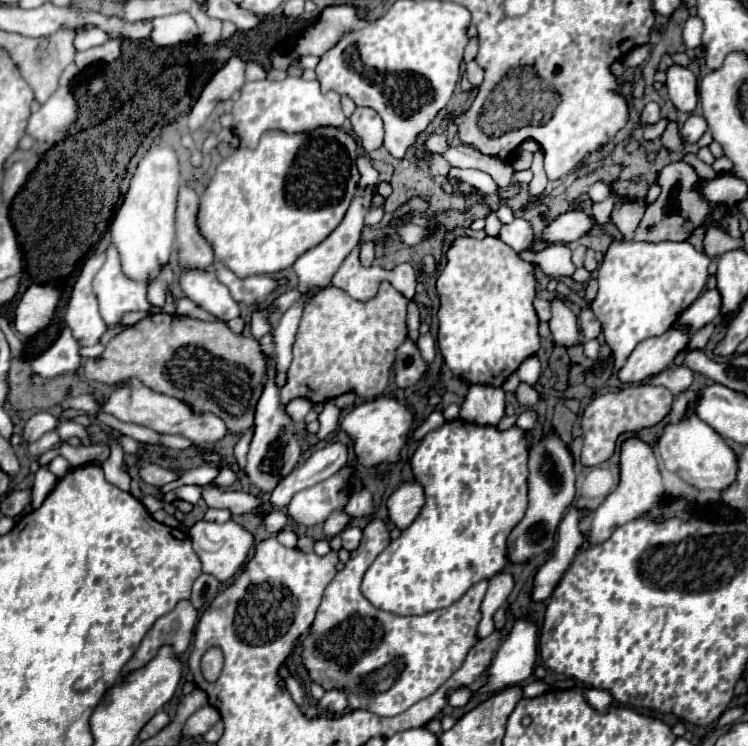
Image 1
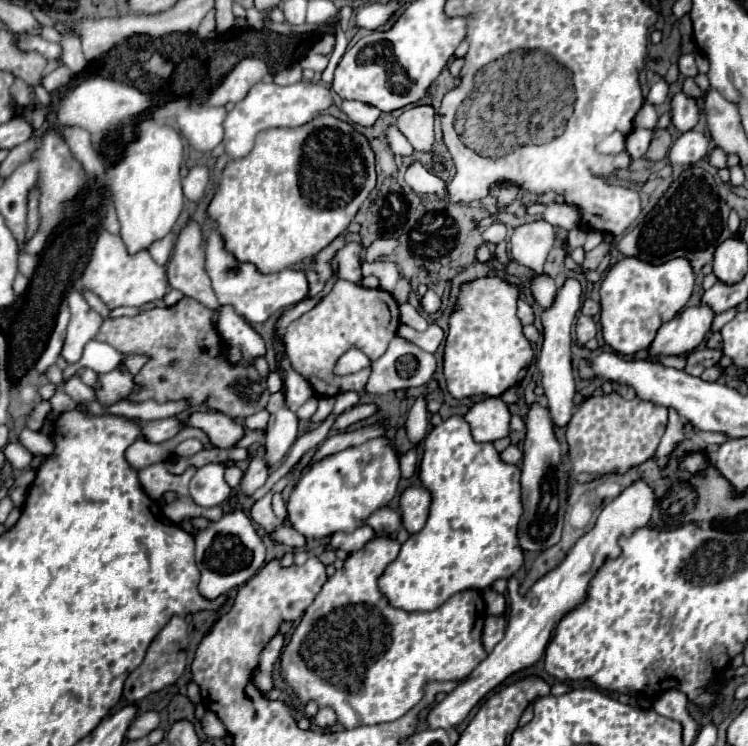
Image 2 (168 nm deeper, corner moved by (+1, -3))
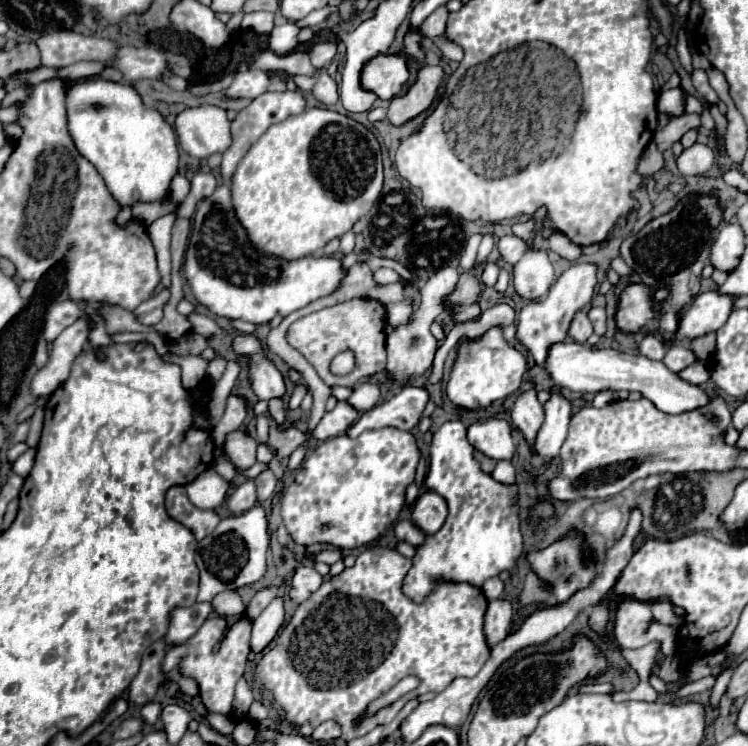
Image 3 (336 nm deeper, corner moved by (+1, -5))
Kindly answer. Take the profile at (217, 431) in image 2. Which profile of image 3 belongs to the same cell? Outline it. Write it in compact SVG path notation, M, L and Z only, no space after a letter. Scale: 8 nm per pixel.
M236 429L226 435L222 451L230 457L234 467L244 469L244 467L252 467L256 463L256 457L254 457L256 445L258 443L244 429Z

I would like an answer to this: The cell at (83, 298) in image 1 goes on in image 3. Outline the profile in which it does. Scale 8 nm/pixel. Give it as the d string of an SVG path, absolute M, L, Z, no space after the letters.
M80 317L58 335L50 347L50 359L46 367L42 367L32 381L34 397L54 393L70 377L74 359L88 347L88 333L88 319Z

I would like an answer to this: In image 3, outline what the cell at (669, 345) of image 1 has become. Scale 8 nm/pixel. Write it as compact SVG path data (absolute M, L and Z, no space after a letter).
M716 291L700 293L686 313L678 321L676 339L696 339L710 331L718 331L732 309L732 299L728 295L718 295Z

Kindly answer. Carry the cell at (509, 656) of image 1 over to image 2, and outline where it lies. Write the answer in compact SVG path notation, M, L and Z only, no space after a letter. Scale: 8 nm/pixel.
M636 481L628 489L624 489L616 499L612 499L600 513L596 525L572 547L572 551L566 555L562 565L558 565L554 571L546 573L544 579L538 579L526 595L512 593L510 595L510 615L508 615L508 627L504 639L494 647L494 651L466 677L462 683L452 689L440 703L434 705L434 709L428 713L426 721L430 729L452 729L458 723L462 723L468 713L478 705L478 701L490 693L496 685L500 685L508 675L534 665L546 651L546 645L552 637L554 627L560 623L560 619L582 605L588 597L588 583L592 581L594 573L608 561L620 555L620 537L632 535L638 527L648 525L650 513L654 507L654 493L644 481Z

